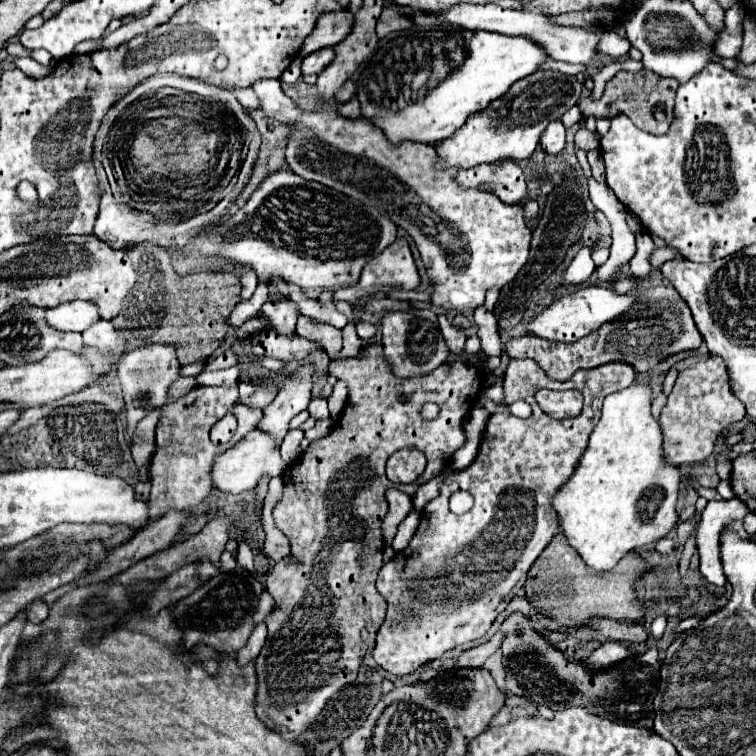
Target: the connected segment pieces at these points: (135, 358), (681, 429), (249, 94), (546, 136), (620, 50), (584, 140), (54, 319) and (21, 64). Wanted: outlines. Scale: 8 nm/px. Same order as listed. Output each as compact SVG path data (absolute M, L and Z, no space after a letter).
M146 344L128 352L118 364L118 380L122 384L126 412L128 412L128 432L134 436L138 420L142 420L148 412L162 406L170 398L170 386L180 378L180 362L176 358L174 344Z
M714 354L700 358L692 368L678 374L668 402L662 408L660 426L666 436L666 460L676 466L704 462L712 454L722 430L740 422L744 416L742 402L730 390L724 360Z
M220 84L220 88L232 92L232 94L236 96L236 100L238 100L246 110L248 110L248 108L258 108L258 98L256 98L256 94L254 94L252 88L236 88L236 86L224 86L224 84Z
M560 120L556 122L550 122L540 138L540 148L546 152L546 154L558 154L562 152L564 148L564 142L566 142L566 130L564 130L564 124Z
M602 34L602 40L600 40L600 44L598 44L598 50L600 50L602 54L614 56L614 58L626 54L630 48L631 45L630 42L628 42L628 38L622 36L622 34Z
M580 128L576 132L576 146L584 152L590 152L594 148L598 148L598 138L596 138L596 132L590 132L586 128Z
M74 300L66 302L64 306L50 308L46 314L46 322L54 326L56 330L74 330L74 332L84 332L92 324L100 320L98 306L94 302L86 300Z
M14 56L14 66L20 68L24 74L30 74L30 76L44 76L44 66L40 66L34 58Z

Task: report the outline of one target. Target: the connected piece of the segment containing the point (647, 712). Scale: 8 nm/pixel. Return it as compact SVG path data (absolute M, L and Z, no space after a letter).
M522 612L510 614L502 622L506 632L502 654L506 668L506 690L518 696L526 696L552 710L570 706L586 706L594 714L602 714L614 722L634 724L638 728L652 728L654 712L652 700L658 692L660 660L658 650L650 648L644 654L630 656L604 670L590 670L584 662L568 660L566 654L554 648L542 634L530 628L530 620Z

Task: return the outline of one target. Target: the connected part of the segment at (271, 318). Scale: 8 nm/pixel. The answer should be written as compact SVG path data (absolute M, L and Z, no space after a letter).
M270 288L270 298L264 306L266 320L280 336L292 336L296 332L296 310L294 304L280 298L274 288Z

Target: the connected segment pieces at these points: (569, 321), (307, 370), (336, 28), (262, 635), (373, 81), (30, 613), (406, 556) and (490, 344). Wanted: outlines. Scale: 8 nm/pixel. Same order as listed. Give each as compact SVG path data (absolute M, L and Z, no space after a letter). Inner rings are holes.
M602 286L580 288L578 292L556 300L540 316L532 318L532 322L528 324L528 330L534 336L560 340L560 342L574 342L576 338L582 338L582 336L590 334L592 330L598 330L602 324L624 316L636 302L638 302L638 294L628 294L628 292L618 294L612 288L602 288Z
M302 364L294 372L284 376L278 396L272 404L266 406L266 416L262 418L260 430L278 434L278 440L286 436L290 420L308 408L308 402L312 398L314 372L314 364Z
M332 11L323 13L318 18L316 28L312 30L312 34L302 44L302 50L300 50L298 56L304 58L304 56L308 56L308 54L312 54L312 52L316 52L320 48L336 46L350 32L352 20L354 20L352 12Z
M264 622L256 624L256 628L254 628L254 632L250 634L250 638L248 638L246 646L244 646L242 650L238 650L238 652L236 652L240 666L244 666L246 662L250 662L252 658L256 658L256 656L260 654L262 646L264 646L264 642L266 642L266 636L268 636L266 624L264 624Z
M462 28L442 32L398 32L380 42L360 74L356 74L362 116L374 122L390 142L442 142L460 130L468 116L482 112L510 86L548 60L546 50L526 36L504 36L496 32L468 32ZM422 72L422 80L414 80Z
M38 598L38 600L30 602L24 612L26 612L26 618L28 618L32 624L38 624L42 618L46 618L46 614L48 614L48 604L46 604L42 598Z
M514 358L508 364L506 374L504 374L504 402L512 404L514 400L524 400L532 406L532 416L522 420L522 418L512 416L510 412L492 414L486 422L476 460L468 468L458 470L450 478L444 480L440 488L440 496L428 502L428 506L422 510L420 526L412 542L408 544L408 548L404 552L398 552L392 562L382 566L378 580L376 580L376 588L388 602L388 614L386 614L384 624L378 630L376 648L372 656L384 670L396 676L410 674L422 664L440 658L444 650L478 640L490 630L492 622L500 614L500 608L510 596L510 592L516 586L522 586L534 560L542 554L542 550L554 538L554 534L558 534L558 516L554 512L552 498L560 490L560 486L566 484L570 476L574 474L588 446L588 438L594 426L598 424L602 400L610 392L624 390L634 380L636 380L634 366L628 362L620 362L620 360L596 366L592 370L580 368L566 382L552 380L532 358ZM538 386L550 388L550 390L582 392L584 394L582 412L576 418L564 418L564 420L554 420L550 416L544 416L532 394L532 390ZM458 490L466 490L474 496L474 506L470 508L470 512L462 516L452 514L448 508L450 494ZM392 612L398 616L398 620L406 618L406 622L392 622Z
M482 308L474 310L474 324L478 328L478 338L482 342L482 350L486 356L500 356L502 354L502 342L500 342L500 334L498 334L498 324L494 314L488 314Z

